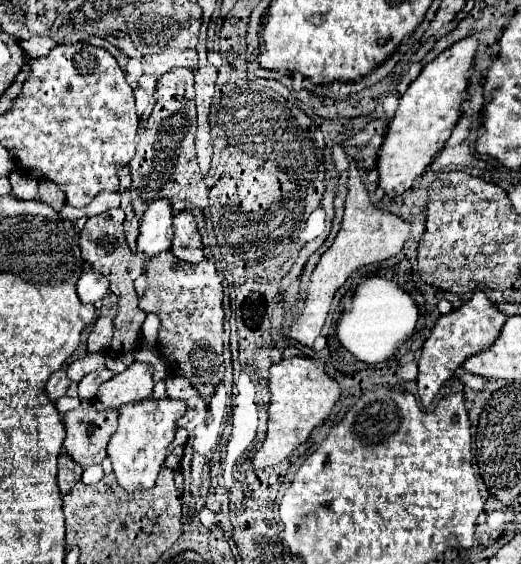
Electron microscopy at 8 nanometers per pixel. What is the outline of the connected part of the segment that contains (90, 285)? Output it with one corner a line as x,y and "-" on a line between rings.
86,270
78,284
76,284
76,290
78,290
78,298
82,304
94,304
98,300
102,300
110,288
108,288
108,278
102,276
100,272
96,270

